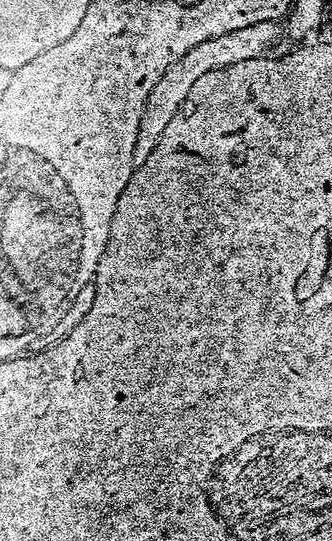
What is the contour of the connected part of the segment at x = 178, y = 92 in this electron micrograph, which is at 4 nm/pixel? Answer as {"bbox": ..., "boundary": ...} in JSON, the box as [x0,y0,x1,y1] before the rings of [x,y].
{"bbox":[133,22,279,165],"boundary":[[[272,22],[245,26],[245,30],[233,30],[229,34],[221,34],[219,38],[203,41],[200,45],[193,46],[180,60],[173,62],[173,66],[169,66],[169,70],[165,70],[165,74],[161,74],[161,82],[157,82],[157,86],[153,86],[153,90],[149,90],[149,98],[145,102],[145,110],[141,114],[141,122],[137,130],[137,142],[133,146],[135,165],[143,164],[145,158],[149,158],[149,154],[153,150],[153,146],[157,146],[165,126],[169,126],[173,114],[177,114],[181,102],[185,102],[193,82],[197,82],[197,78],[201,78],[201,74],[270,53],[274,49],[271,47],[279,40],[277,27],[278,25]]]}

